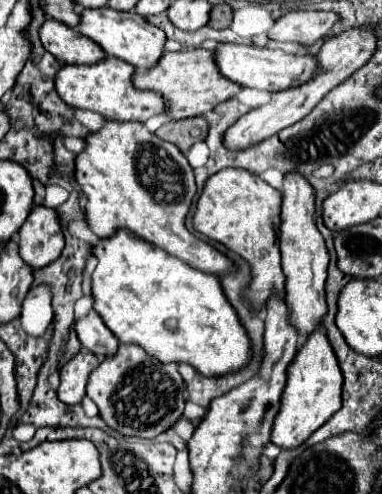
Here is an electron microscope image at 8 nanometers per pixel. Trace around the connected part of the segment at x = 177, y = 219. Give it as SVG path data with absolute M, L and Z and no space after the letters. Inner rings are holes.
M107 120L101 130L87 134L85 150L81 154L77 154L77 158L75 158L75 180L87 198L85 220L99 238L109 238L117 228L127 228L133 234L137 234L139 238L147 240L149 244L163 248L171 256L187 262L189 266L201 270L201 272L221 276L221 274L229 274L235 270L235 266L229 262L227 256L217 252L207 242L201 242L185 228L183 220L185 220L191 200L197 192L193 168L189 166L187 158L183 156L183 152L179 152L177 146L173 146L171 142L165 142L157 134L149 132L143 122Z

